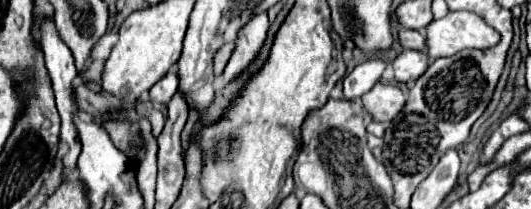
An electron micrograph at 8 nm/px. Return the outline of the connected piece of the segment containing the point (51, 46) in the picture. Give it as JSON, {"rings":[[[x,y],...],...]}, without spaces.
{"rings":[[[43,16],[41,20],[41,50],[45,54],[45,66],[49,70],[49,78],[53,82],[53,90],[55,90],[55,100],[57,100],[57,110],[61,114],[61,138],[69,144],[69,152],[67,156],[63,158],[65,162],[65,176],[63,180],[69,180],[71,178],[71,172],[75,170],[75,162],[77,162],[77,156],[81,152],[81,144],[79,144],[79,136],[75,132],[75,126],[73,126],[73,120],[71,116],[77,112],[77,106],[73,102],[73,80],[77,78],[77,68],[75,68],[75,62],[73,62],[73,56],[71,56],[71,50],[67,46],[63,46],[63,40],[59,40],[59,32],[55,28],[55,20],[51,16]]]}

